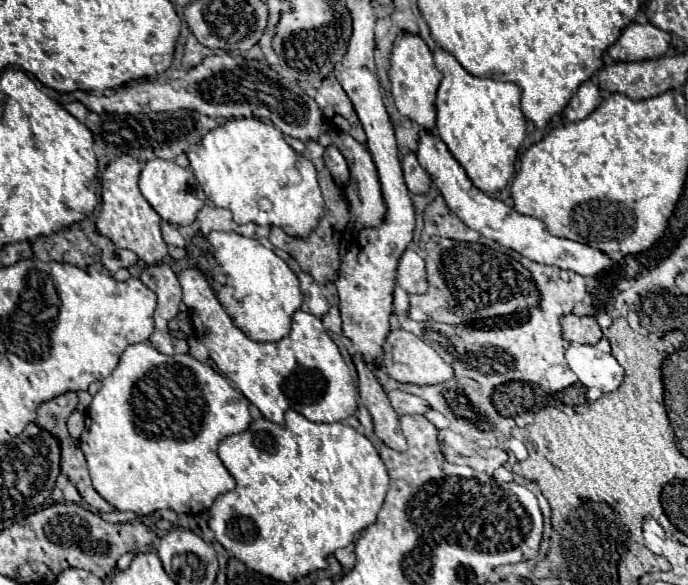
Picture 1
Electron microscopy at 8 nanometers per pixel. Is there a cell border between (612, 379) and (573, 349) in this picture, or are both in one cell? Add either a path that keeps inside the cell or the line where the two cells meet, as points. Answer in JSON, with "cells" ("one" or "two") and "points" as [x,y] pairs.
{"cells":"one","points":[[593,367]]}

